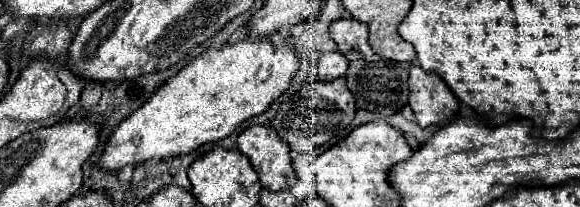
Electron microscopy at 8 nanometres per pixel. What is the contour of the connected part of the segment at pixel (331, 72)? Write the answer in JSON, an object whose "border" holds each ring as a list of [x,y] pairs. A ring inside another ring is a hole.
{"border":[[[325,52],[319,56],[319,80],[329,82],[335,78],[345,76],[347,72],[347,58],[341,56],[341,52]]]}

